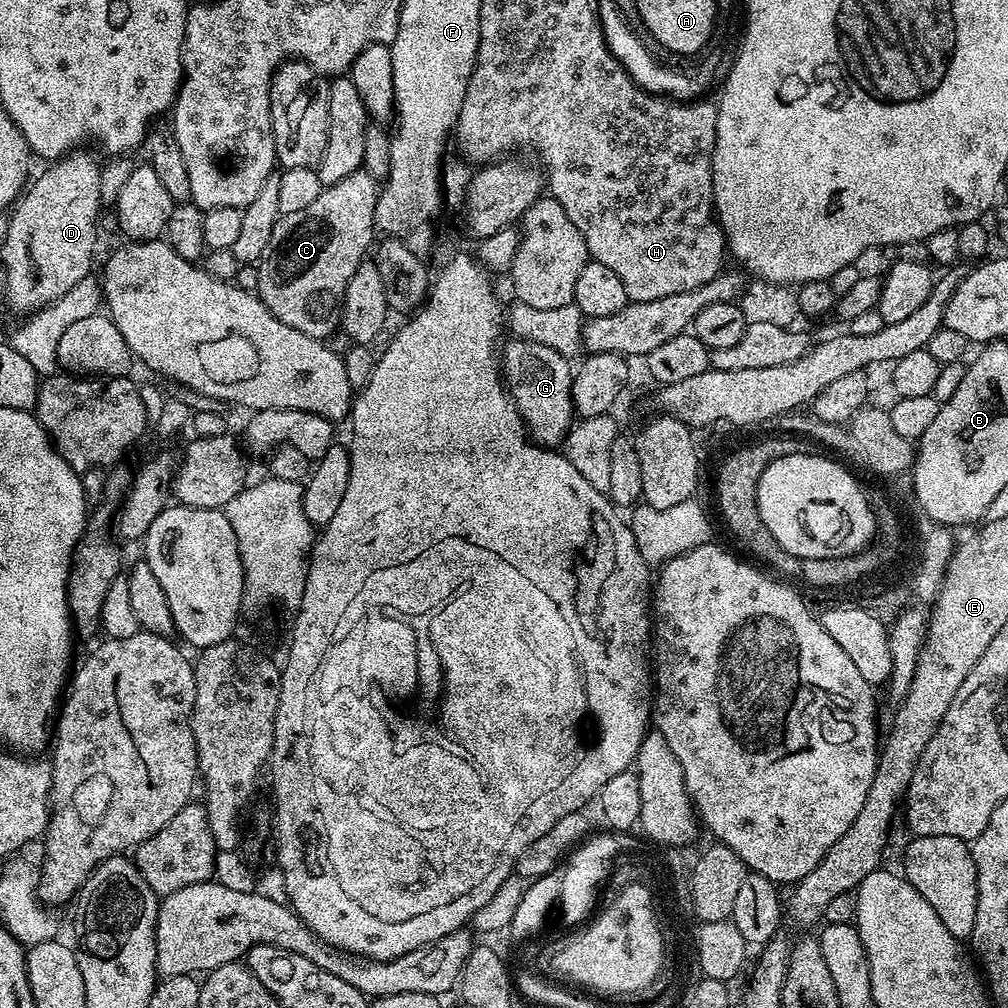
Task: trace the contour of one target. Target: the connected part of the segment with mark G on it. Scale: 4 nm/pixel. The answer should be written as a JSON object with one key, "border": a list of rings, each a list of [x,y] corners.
{"border":[[[509,339],[509,344],[502,348],[502,379],[508,389],[512,401],[516,403],[517,410],[524,420],[531,439],[542,446],[556,446],[574,428],[574,409],[572,406],[572,380],[574,377],[574,364],[569,357],[558,354],[550,346],[542,346],[542,342],[529,340]]]}

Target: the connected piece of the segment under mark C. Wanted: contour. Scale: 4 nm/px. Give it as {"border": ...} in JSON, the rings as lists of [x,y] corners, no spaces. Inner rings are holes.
{"border":[[[361,170],[350,174],[350,178],[342,178],[342,182],[321,187],[318,198],[314,198],[310,206],[297,210],[295,214],[280,217],[270,234],[266,254],[262,254],[259,264],[254,268],[254,291],[266,310],[278,318],[278,322],[286,322],[286,326],[294,326],[294,330],[302,330],[302,334],[315,340],[324,340],[332,331],[340,328],[340,303],[344,301],[346,286],[374,244],[372,232],[377,231],[374,218],[377,195],[377,180]]]}

